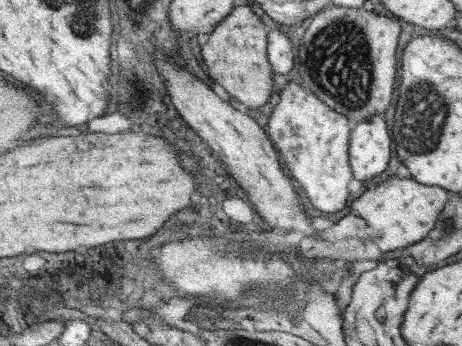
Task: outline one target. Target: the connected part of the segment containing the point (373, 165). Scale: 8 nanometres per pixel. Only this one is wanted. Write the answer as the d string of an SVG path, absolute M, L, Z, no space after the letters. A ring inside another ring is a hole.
M381 117L352 124L348 145L348 164L352 177L367 181L383 173L391 155L391 138Z

